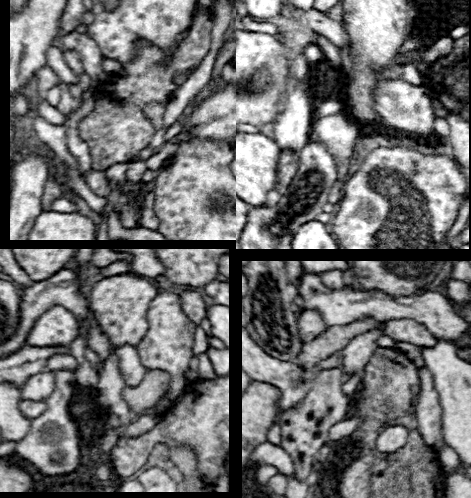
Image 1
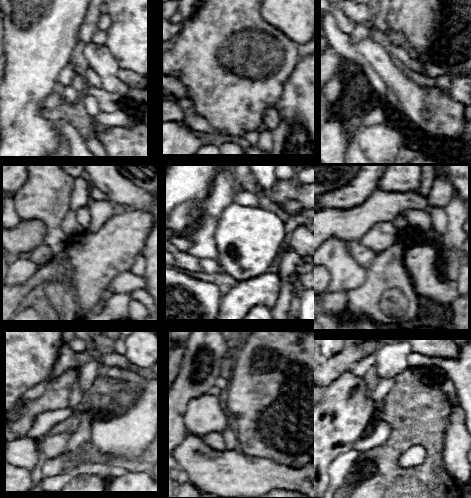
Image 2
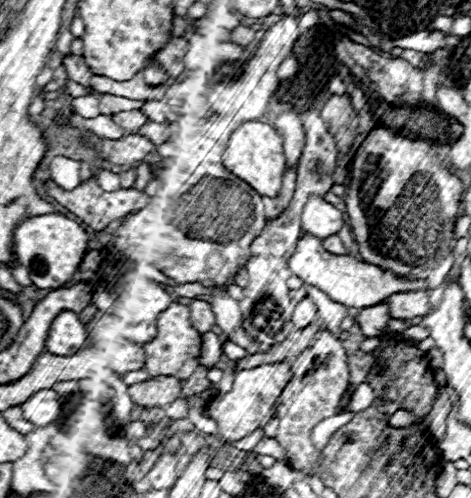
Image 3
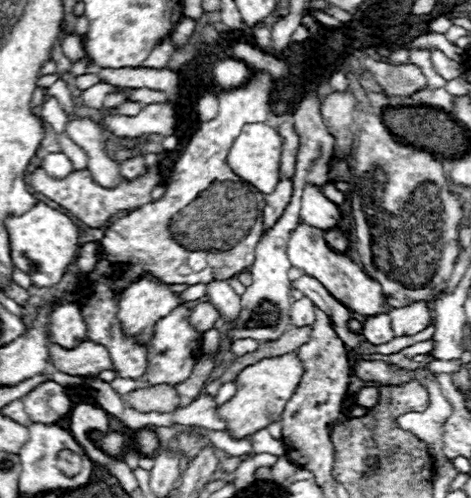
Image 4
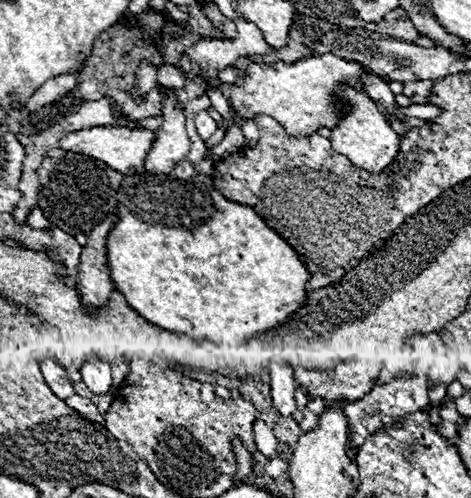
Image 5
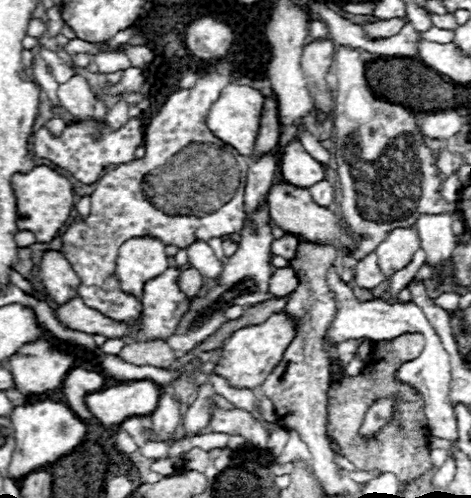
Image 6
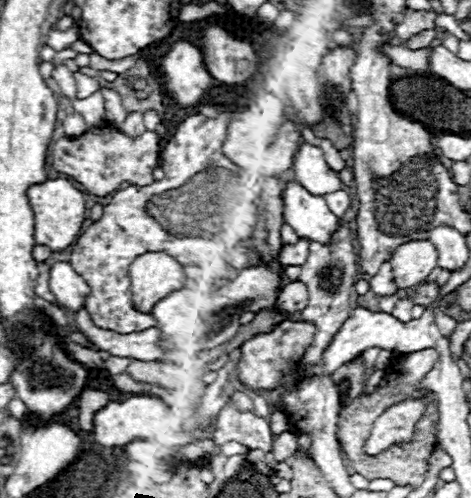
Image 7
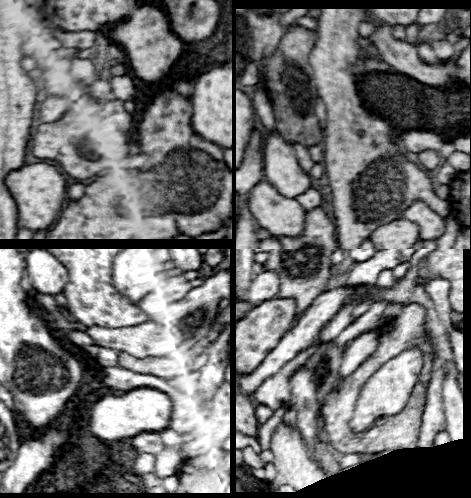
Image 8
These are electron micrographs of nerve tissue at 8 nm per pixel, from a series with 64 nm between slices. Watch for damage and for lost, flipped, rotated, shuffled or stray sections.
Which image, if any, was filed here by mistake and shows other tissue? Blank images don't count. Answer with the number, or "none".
5

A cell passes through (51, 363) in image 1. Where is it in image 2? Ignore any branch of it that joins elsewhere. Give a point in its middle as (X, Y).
(420, 218)

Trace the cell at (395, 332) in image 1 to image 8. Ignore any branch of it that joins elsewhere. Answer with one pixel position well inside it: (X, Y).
(392, 240)

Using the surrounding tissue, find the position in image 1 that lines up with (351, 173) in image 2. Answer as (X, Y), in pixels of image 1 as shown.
(3, 326)

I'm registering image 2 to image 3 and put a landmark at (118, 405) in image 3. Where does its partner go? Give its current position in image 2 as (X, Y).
(451, 254)

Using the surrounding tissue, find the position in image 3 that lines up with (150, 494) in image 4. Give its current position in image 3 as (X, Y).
(152, 480)

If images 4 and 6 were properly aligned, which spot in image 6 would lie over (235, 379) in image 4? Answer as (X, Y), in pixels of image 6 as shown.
(224, 343)

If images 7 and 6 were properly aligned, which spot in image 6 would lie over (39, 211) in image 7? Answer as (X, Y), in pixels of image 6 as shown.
(27, 197)

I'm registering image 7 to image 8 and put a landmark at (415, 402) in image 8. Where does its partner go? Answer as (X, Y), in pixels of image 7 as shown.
(425, 437)

